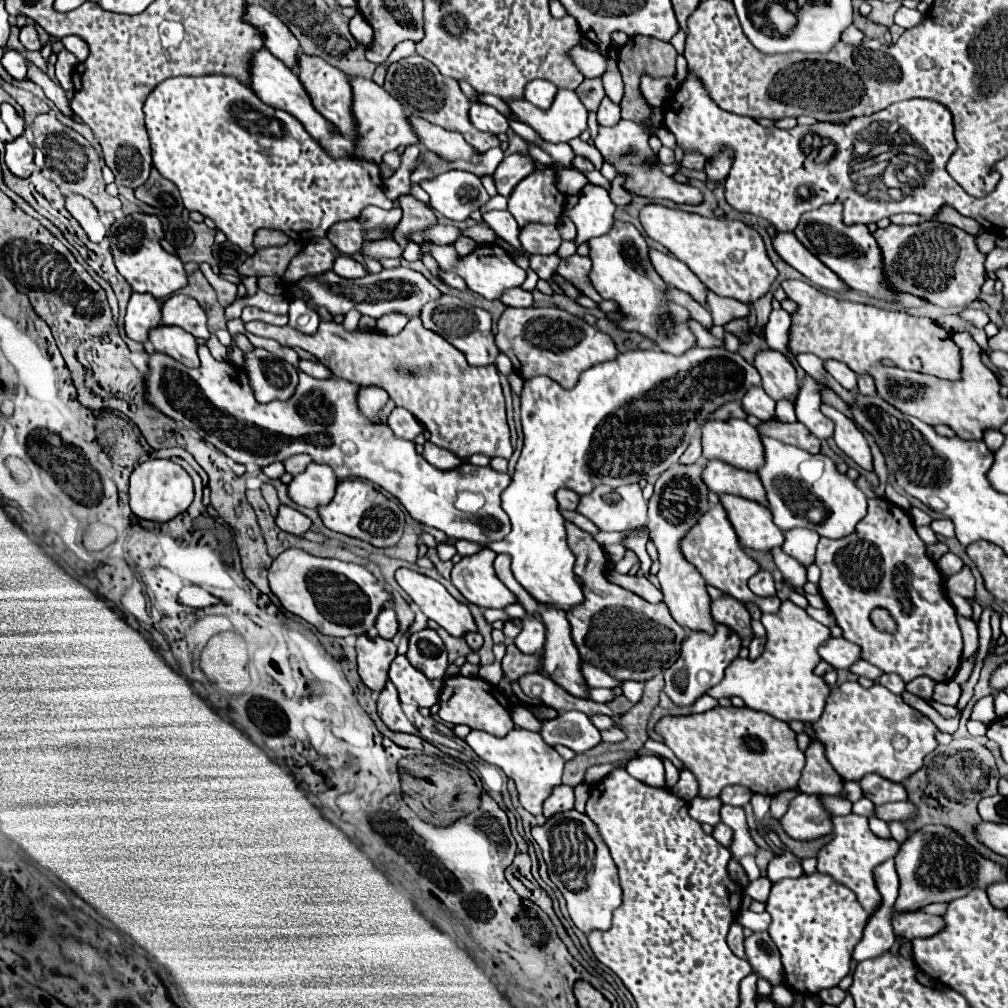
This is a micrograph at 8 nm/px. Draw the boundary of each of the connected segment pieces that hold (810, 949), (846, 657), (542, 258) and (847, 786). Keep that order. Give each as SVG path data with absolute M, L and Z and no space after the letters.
M816 871L812 875L772 883L766 911L772 919L768 933L780 951L784 967L784 985L792 993L804 997L816 995L822 989L836 987L850 973L852 951L862 939L868 921L868 913L856 903L852 891Z
M830 637L824 641L824 645L818 647L818 653L834 669L848 669L854 661L860 659L860 647L842 637Z
M557 253L552 255L533 255L530 257L530 267L540 279L549 280L558 268L561 259Z
M848 781L848 783L844 783L844 789L842 789L840 797L844 797L844 799L854 803L854 801L862 799L862 789L860 789L860 785L856 781Z

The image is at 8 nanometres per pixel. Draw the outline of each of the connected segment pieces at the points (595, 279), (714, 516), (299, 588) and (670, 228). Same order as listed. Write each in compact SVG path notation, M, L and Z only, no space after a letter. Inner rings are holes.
M614 221L612 229L606 235L592 238L588 242L591 243L589 256L592 259L590 281L602 299L610 299L618 305L618 312L607 313L606 316L616 321L620 329L636 331L646 339L654 341L658 351L672 355L682 355L684 351L692 349L696 345L696 337L700 347L724 347L724 339L714 339L712 335L708 335L708 331L704 331L700 323L694 323L694 319L690 323L694 333L690 331L688 311L684 311L684 307L668 299L668 285L654 271L648 257L650 249L632 223ZM614 258L617 258L616 263Z
M712 505L698 521L696 527L692 527L692 531L688 531L688 535L684 535L684 539L680 541L680 551L684 555L684 559L688 559L688 563L692 563L698 573L704 577L704 581L716 589L720 589L722 593L738 599L738 601L752 601L758 603L762 613L776 613L776 609L780 607L780 599L778 597L756 597L750 589L748 589L748 579L752 575L756 575L760 571L760 565L748 557L744 553L744 549L738 543L738 537L726 517L724 507Z
M302 549L280 553L268 569L268 579L272 593L286 611L302 617L322 635L330 637L368 633L374 627L378 613L392 601L392 595L368 569L338 559L318 559Z
M646 205L640 211L640 223L650 239L658 241L674 257L684 261L700 277L700 281L720 297L754 303L768 293L772 281L778 277L776 267L766 255L762 237L742 221L708 219L678 209Z

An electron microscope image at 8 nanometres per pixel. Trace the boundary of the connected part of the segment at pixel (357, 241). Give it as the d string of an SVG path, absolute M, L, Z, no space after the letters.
M358 219L340 221L328 231L328 239L346 255L354 255L362 249L364 243L364 231Z

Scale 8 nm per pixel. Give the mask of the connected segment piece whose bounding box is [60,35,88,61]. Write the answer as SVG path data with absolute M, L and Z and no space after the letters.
M70 35L70 37L62 37L60 41L62 41L64 49L68 49L70 53L74 53L74 55L78 57L78 61L84 61L84 59L88 57L88 45L86 45L86 41L82 41L80 37Z

